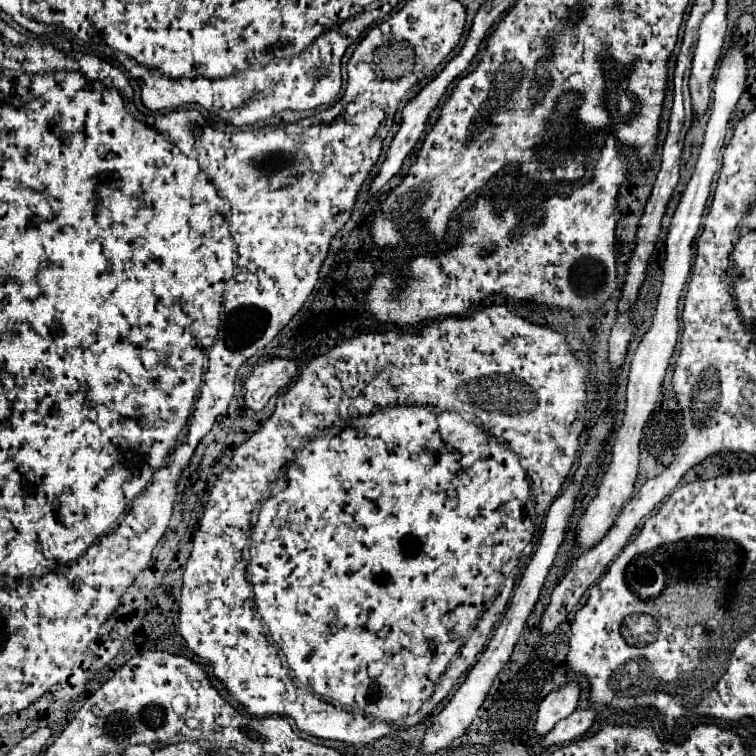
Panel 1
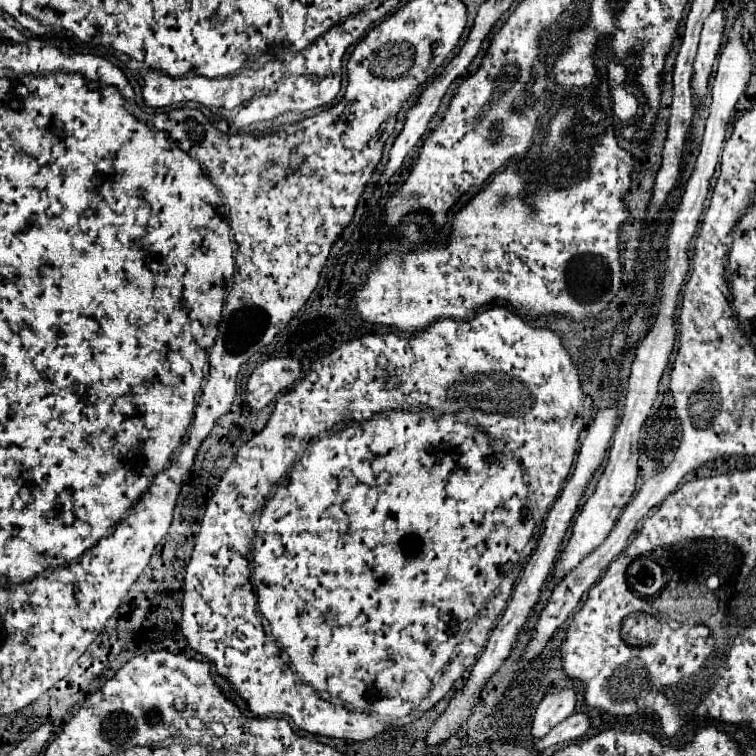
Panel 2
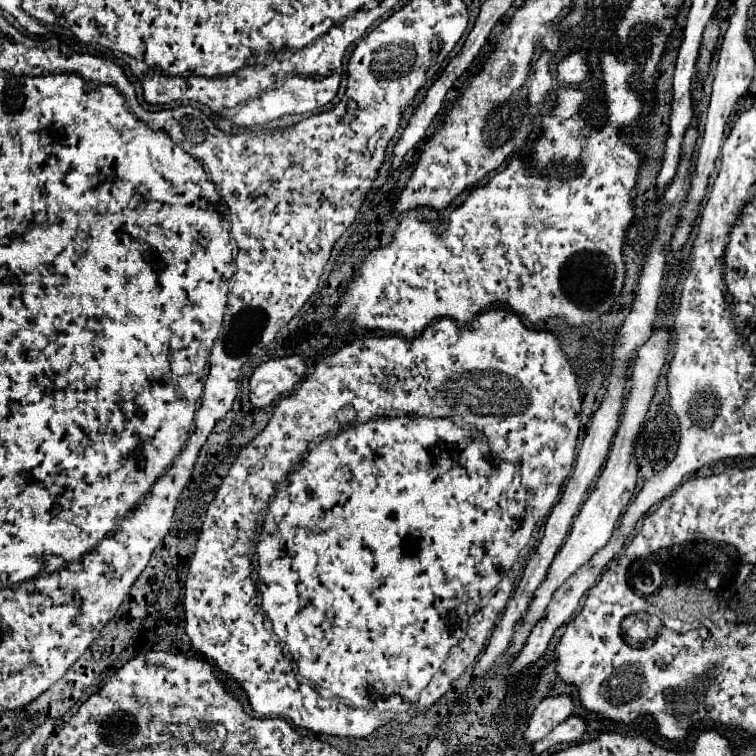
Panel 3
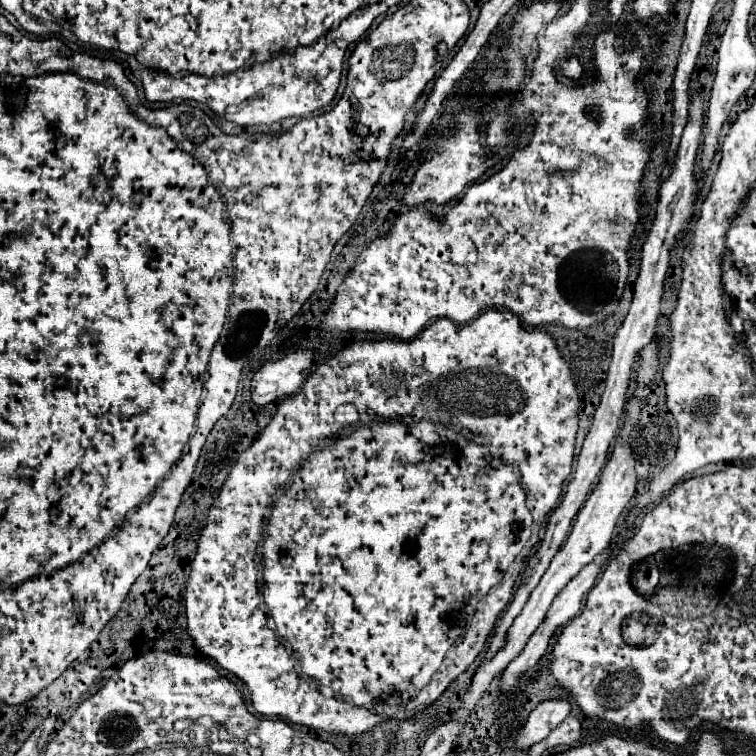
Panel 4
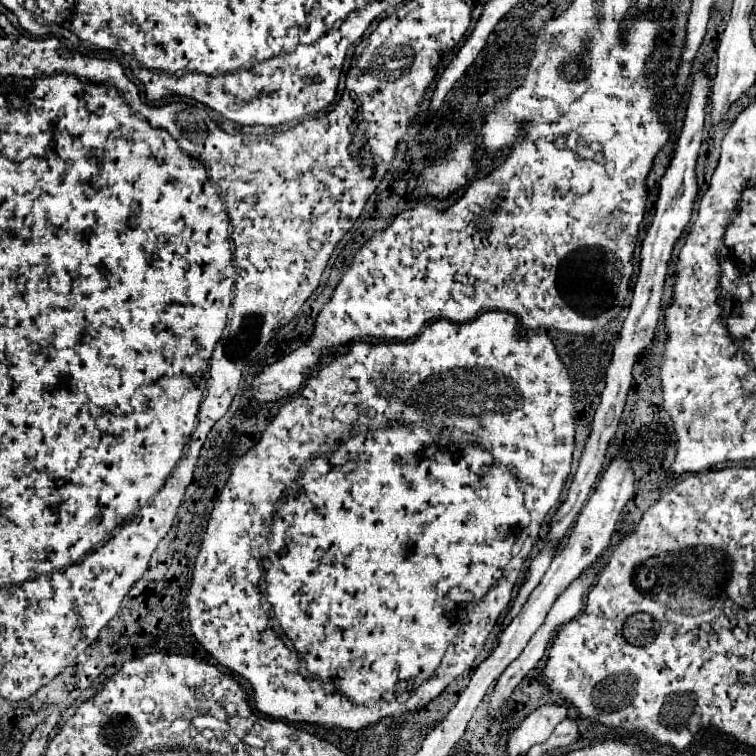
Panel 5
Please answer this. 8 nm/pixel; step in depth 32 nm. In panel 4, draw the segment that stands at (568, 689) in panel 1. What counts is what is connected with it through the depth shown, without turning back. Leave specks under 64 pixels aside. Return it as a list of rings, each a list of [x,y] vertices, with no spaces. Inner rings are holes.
[[[560,698],[560,700],[546,700],[538,704],[532,714],[528,716],[524,728],[520,730],[516,738],[516,748],[518,750],[528,750],[532,744],[542,742],[568,714],[570,714],[570,702]]]

